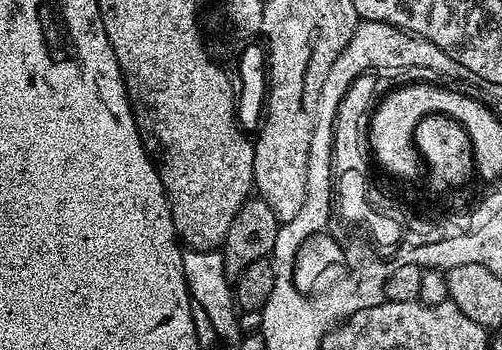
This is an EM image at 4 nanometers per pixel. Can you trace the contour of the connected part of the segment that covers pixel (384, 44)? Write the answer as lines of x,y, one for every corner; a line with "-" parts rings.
361,21
357,30
351,35
351,43
347,43
347,47
343,47
343,51
337,54
335,63
331,63
331,71
327,71
327,79
323,83
323,91
319,95
319,107
317,108
317,122
315,123
315,131
311,139
311,151
309,152
309,162
307,163
307,195
303,207
299,207
299,215
295,215
295,219
284,222
277,230
277,238
275,239
275,247
271,254
272,261
289,261
289,257
293,257
293,249
299,248
297,237
307,235
307,229
316,230
317,225
322,225
325,221
325,205
329,205
329,189
333,182
331,175
331,166
329,166
329,125
336,119
339,111
339,99
342,98
342,92
351,84
357,69
365,69
365,65
389,65
389,61
406,61
412,65
433,65
433,69
449,69
449,73
461,70
461,65
455,63
455,59
448,57
439,47
435,47
431,42
425,41
422,37
415,37
411,33
405,33
402,29
395,28
394,25
388,25
382,21

